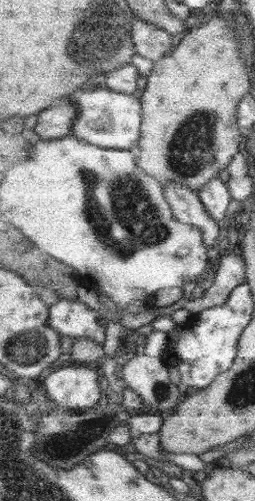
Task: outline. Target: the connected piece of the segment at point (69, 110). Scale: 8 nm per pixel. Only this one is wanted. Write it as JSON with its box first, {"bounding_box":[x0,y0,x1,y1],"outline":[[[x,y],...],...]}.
{"bounding_box":[33,99,77,141],"outline":[[[69,99],[38,114],[33,128],[40,141],[55,141],[74,135],[73,126],[77,119],[77,107]]]}

